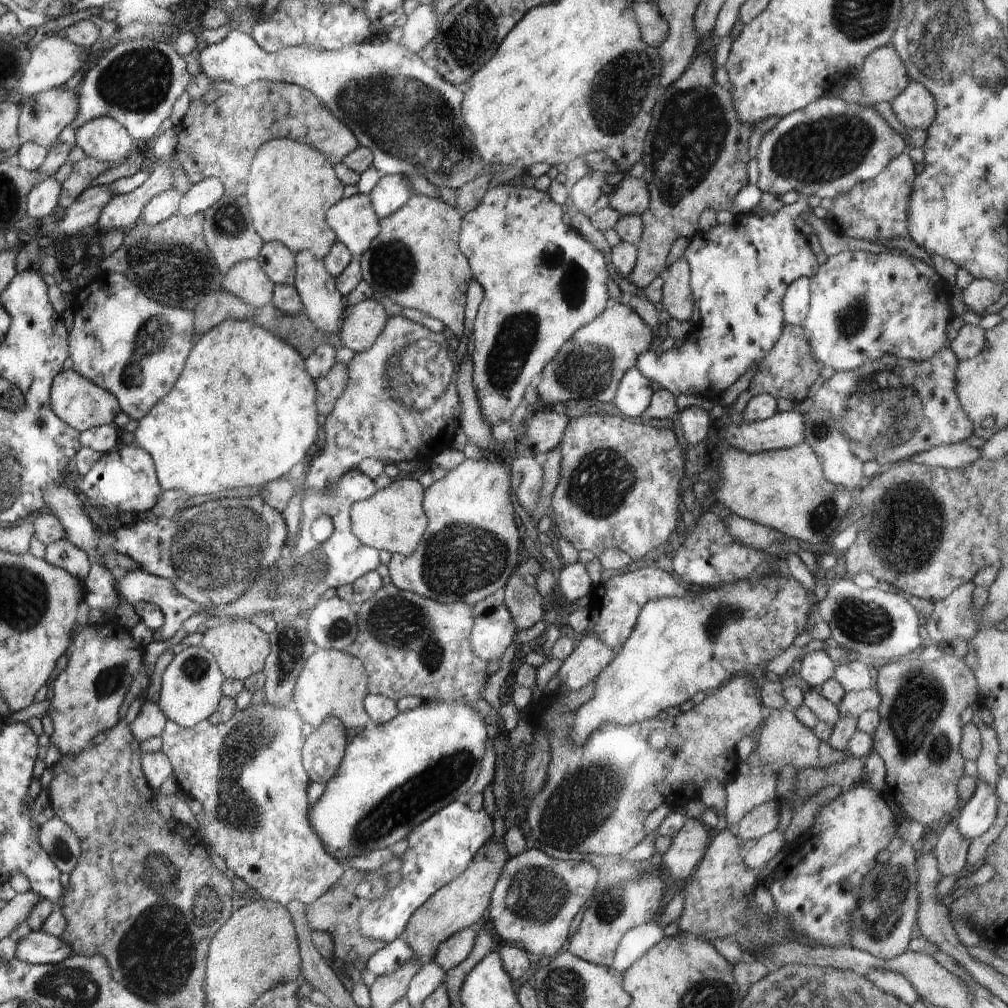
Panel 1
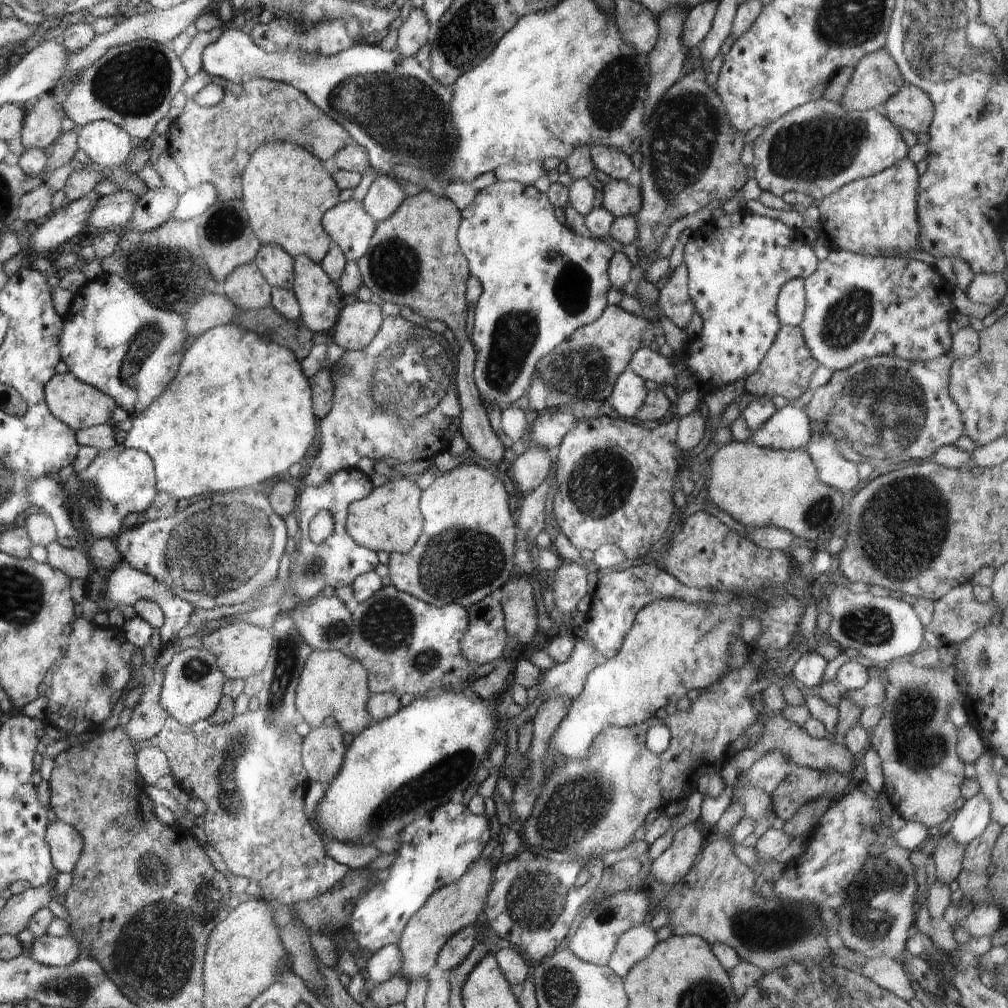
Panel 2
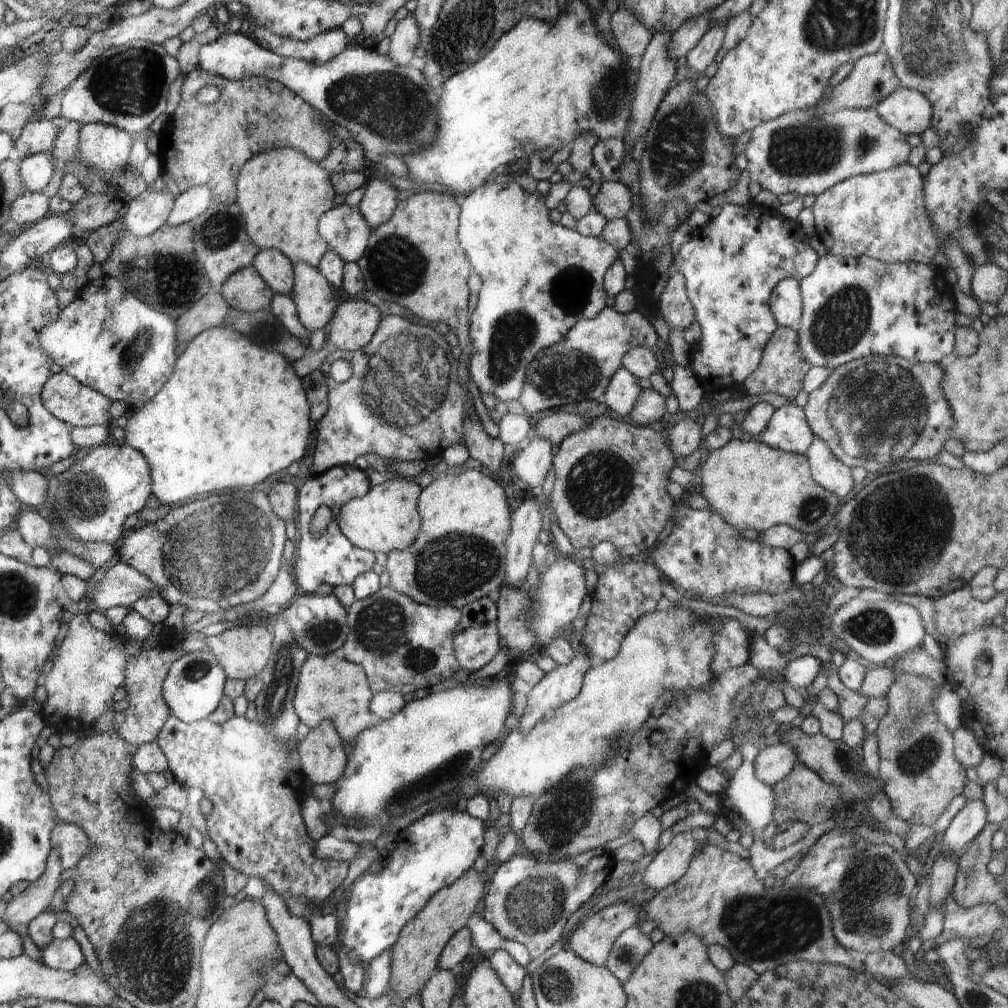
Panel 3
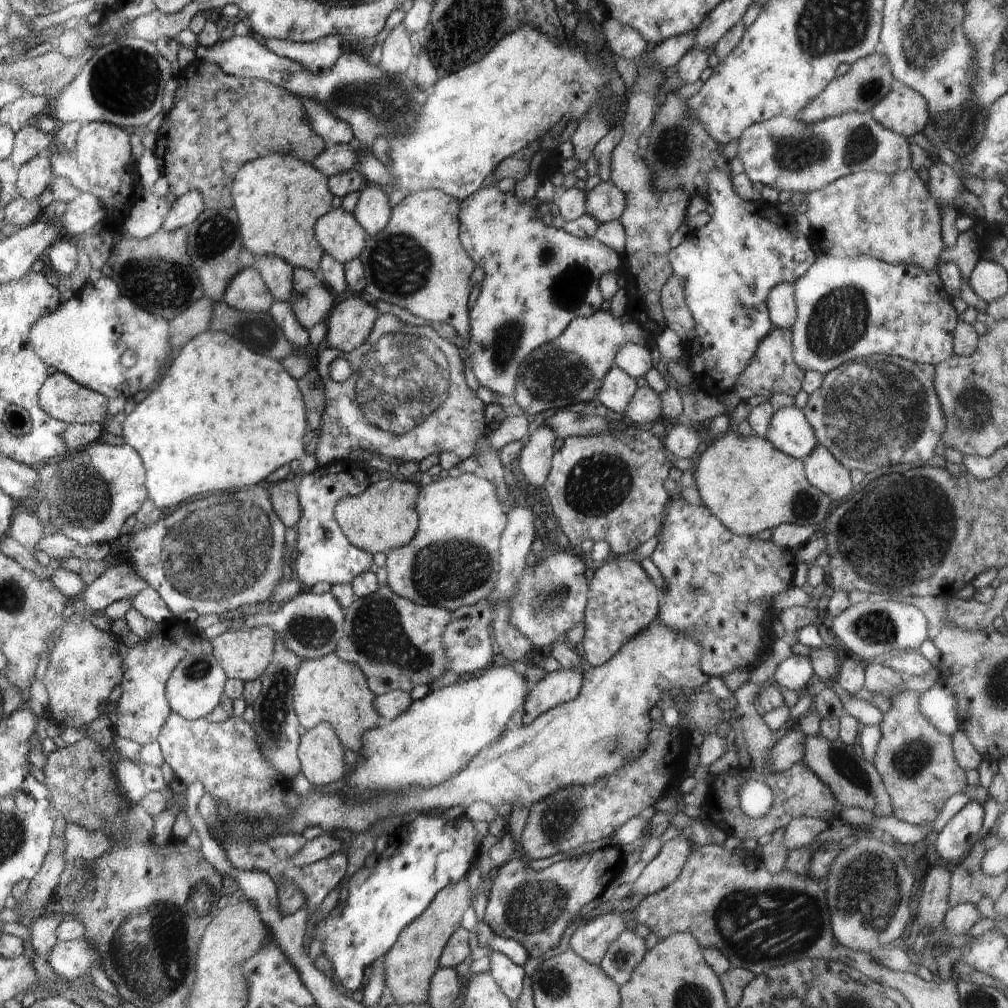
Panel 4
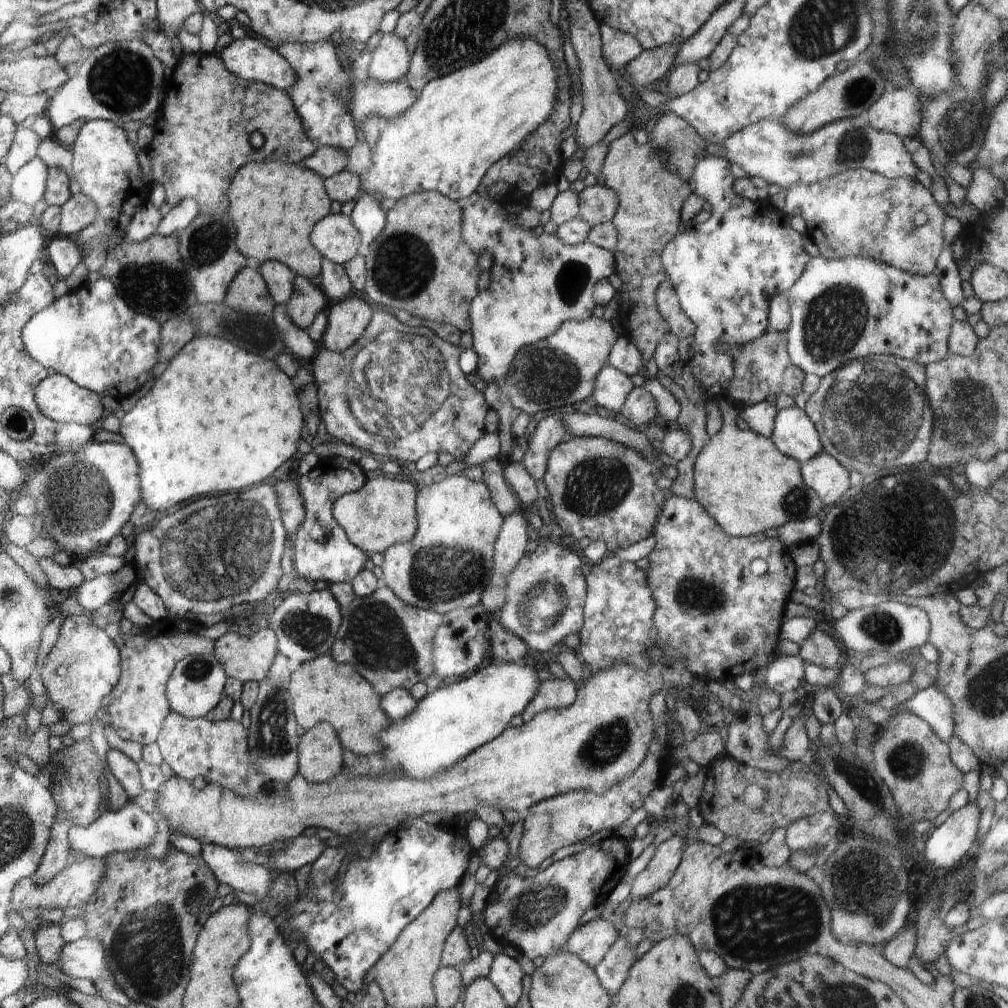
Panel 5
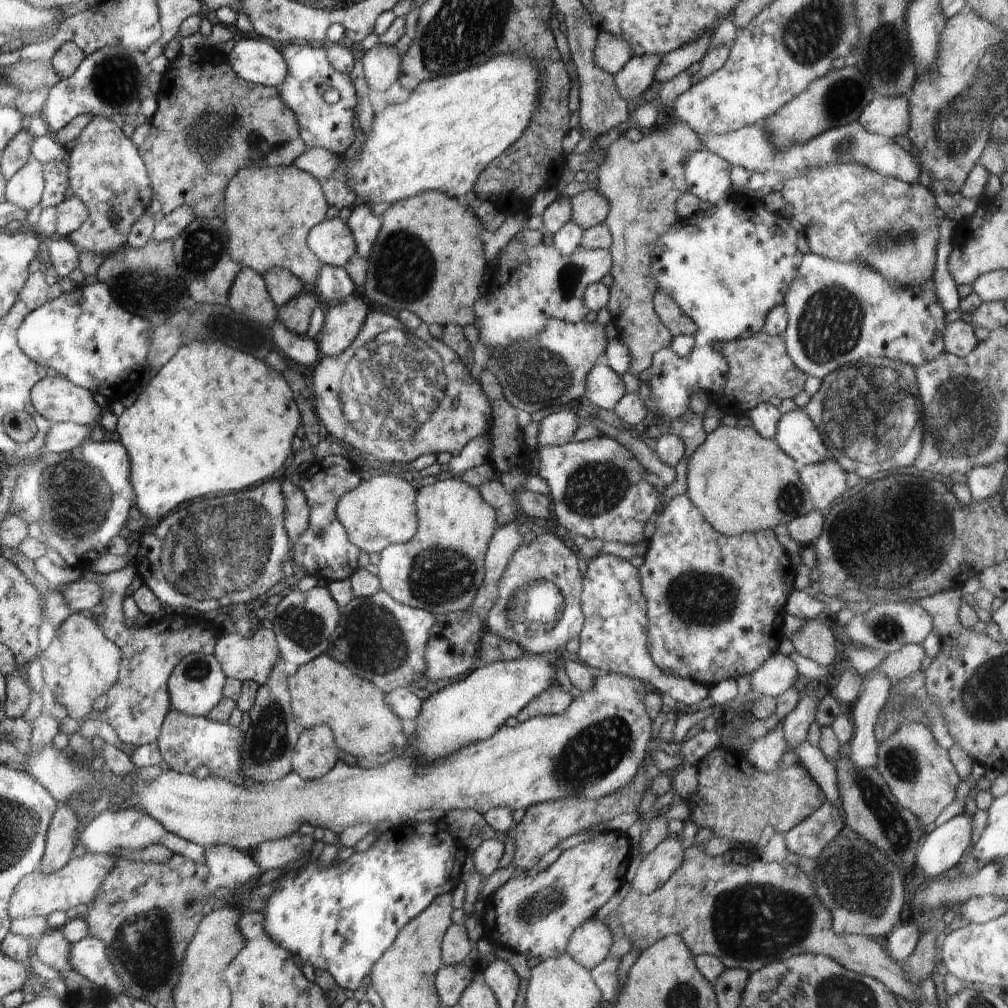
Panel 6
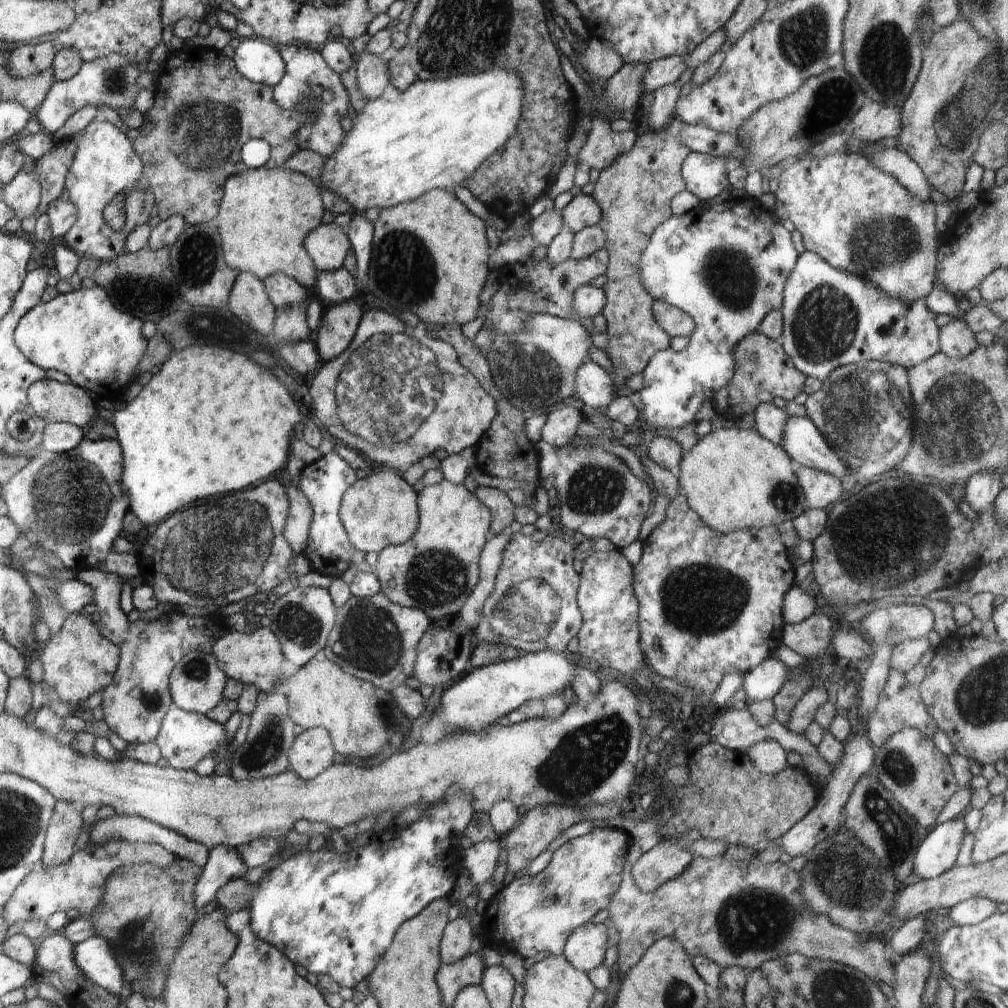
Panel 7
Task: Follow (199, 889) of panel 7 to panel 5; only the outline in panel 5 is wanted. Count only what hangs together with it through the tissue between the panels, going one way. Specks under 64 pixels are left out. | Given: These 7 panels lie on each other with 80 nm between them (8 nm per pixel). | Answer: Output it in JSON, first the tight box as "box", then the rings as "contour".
{"box":[201,843,274,899],"contour":[[[202,843],[201,855],[217,877],[219,884],[228,885],[239,893],[251,893],[254,898],[263,899],[271,890],[274,882],[269,871],[263,866],[245,863],[236,849],[229,849],[217,844]]]}

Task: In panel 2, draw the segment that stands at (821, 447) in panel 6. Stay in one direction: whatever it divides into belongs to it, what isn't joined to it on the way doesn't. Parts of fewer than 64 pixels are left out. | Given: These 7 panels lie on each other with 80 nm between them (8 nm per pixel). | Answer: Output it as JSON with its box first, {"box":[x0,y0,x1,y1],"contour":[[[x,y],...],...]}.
{"box":[749,403,810,450],"contour":[[[797,403],[783,407],[762,423],[756,430],[750,431],[749,442],[764,448],[780,450],[802,450],[810,442],[810,420],[804,409]]]}

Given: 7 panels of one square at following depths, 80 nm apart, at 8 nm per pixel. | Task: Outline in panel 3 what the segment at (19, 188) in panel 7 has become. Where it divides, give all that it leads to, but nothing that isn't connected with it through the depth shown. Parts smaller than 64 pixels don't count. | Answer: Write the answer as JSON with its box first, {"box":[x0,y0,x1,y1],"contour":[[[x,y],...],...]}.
{"box":[19,153,56,192],"contour":[[[47,153],[26,156],[19,163],[20,180],[26,192],[41,192],[50,182],[56,168],[56,160]]]}

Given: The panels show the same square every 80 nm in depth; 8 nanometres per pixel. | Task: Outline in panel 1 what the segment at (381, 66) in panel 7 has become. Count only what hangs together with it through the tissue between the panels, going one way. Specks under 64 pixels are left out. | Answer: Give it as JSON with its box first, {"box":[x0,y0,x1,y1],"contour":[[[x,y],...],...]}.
{"box":[400,4,441,53],"contour":[[[421,4],[407,15],[400,43],[419,53],[438,34],[441,14],[430,4]]]}

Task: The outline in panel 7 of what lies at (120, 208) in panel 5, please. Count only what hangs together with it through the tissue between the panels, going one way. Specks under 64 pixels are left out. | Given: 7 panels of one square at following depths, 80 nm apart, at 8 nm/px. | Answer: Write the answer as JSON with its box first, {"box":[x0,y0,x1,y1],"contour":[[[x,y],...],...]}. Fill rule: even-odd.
{"box":[61,119,154,262],"contour":[[[94,119],[85,129],[82,140],[77,144],[77,152],[70,165],[70,178],[65,180],[65,189],[70,194],[69,200],[77,206],[77,219],[74,226],[63,236],[61,242],[74,249],[78,255],[96,257],[100,262],[110,261],[125,251],[128,236],[134,229],[150,220],[150,210],[154,206],[154,195],[145,190],[138,190],[138,182],[142,175],[141,155],[138,146],[132,142],[110,122],[98,122]],[[117,194],[130,195],[127,200],[128,216],[119,231],[114,231],[104,221],[102,211]]]}

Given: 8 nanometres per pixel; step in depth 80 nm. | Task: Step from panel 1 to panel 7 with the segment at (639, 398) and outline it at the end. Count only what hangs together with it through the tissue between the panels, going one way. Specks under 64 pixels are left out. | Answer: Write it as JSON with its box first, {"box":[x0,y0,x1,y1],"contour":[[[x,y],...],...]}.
{"box":[575,360,616,409],"contour":[[[591,360],[584,362],[575,378],[575,399],[577,405],[587,404],[600,409],[616,398],[616,389],[610,374]]]}

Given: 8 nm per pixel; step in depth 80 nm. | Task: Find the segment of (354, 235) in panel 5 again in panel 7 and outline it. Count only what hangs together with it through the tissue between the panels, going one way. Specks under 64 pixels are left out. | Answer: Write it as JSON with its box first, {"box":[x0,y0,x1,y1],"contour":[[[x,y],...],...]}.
{"box":[305,223,352,271],"contour":[[[322,223],[305,238],[305,249],[320,271],[341,269],[352,249],[345,228],[336,223]]]}

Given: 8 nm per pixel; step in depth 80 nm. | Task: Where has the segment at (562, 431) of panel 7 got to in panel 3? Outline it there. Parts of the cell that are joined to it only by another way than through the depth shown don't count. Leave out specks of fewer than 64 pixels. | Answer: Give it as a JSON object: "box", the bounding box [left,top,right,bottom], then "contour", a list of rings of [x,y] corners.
{"box":[512,437,553,487],"contour":[[[535,437],[528,442],[524,450],[519,450],[512,461],[512,468],[518,479],[529,484],[530,487],[543,486],[548,471],[553,466],[552,444],[550,440]]]}

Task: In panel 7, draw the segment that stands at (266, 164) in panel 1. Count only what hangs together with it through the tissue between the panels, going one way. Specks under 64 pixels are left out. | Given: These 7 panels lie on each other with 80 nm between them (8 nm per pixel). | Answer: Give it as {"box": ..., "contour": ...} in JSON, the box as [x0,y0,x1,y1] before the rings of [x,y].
{"box":[218,168,325,293],"contour":[[[282,168],[266,170],[244,170],[226,182],[226,202],[222,202],[222,214],[218,214],[218,230],[222,230],[222,248],[226,252],[226,262],[230,266],[238,266],[240,272],[252,272],[261,280],[274,273],[284,273],[297,279],[311,293],[317,284],[317,274],[320,272],[305,249],[305,238],[310,230],[317,228],[322,222],[325,208],[320,196],[318,182],[305,174]]]}

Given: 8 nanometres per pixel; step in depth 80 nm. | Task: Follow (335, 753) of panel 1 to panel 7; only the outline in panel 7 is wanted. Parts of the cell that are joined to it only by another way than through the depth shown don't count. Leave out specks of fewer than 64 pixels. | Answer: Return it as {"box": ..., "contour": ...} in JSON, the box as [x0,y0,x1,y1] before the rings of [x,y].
{"box":[288,727,334,779],"contour":[[[322,727],[306,729],[296,736],[288,753],[290,770],[303,779],[311,779],[328,769],[334,760],[330,737]]]}

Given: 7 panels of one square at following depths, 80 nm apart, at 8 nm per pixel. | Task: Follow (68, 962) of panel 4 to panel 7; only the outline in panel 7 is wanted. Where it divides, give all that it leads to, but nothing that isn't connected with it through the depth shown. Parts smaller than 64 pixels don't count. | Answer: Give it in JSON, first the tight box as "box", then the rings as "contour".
{"box":[74,934,123,995],"contour":[[[94,934],[74,946],[74,958],[78,968],[110,994],[120,995],[123,986],[121,969],[113,952],[108,948],[107,940]]]}

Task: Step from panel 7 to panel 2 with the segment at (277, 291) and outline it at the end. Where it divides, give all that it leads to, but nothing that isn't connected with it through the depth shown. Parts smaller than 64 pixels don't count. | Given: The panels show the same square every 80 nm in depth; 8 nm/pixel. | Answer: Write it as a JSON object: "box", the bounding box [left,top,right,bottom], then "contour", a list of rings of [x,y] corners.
{"box":[254,246,296,289],"contour":[[[262,246],[254,264],[272,287],[292,289],[292,285],[296,284],[296,259],[281,246]]]}

